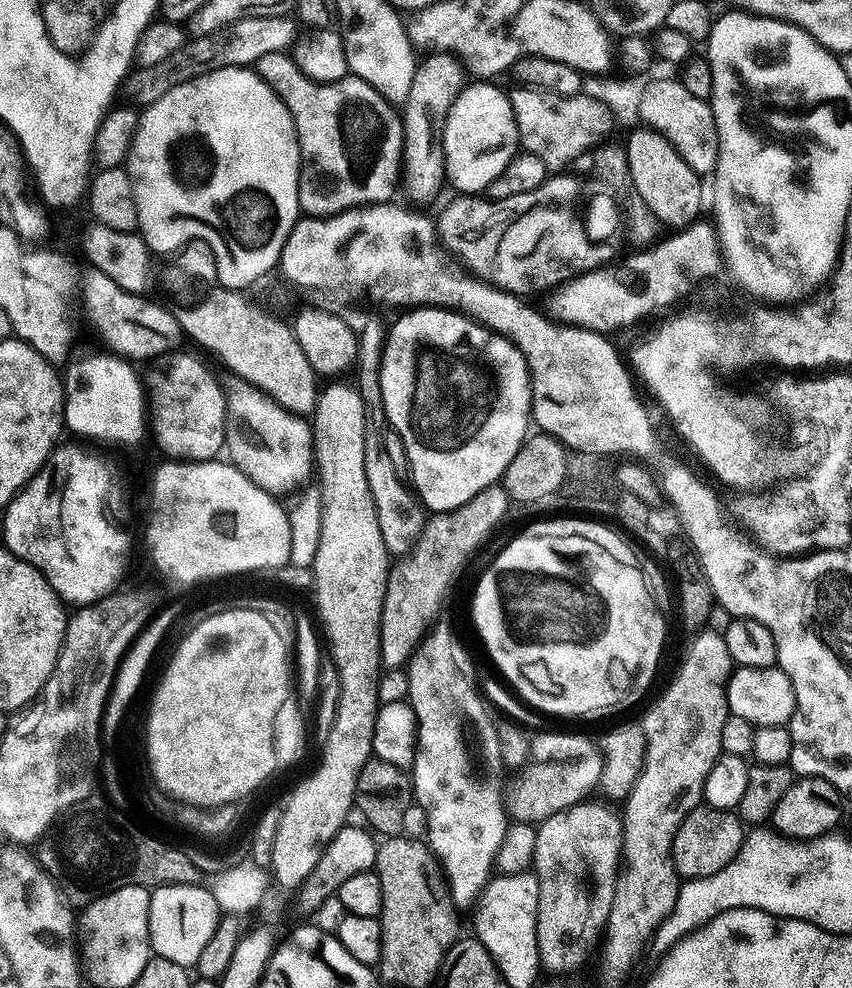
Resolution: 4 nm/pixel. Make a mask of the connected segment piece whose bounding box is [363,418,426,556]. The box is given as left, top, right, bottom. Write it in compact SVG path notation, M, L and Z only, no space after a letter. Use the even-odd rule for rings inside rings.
M384 418L382 424L378 424L378 428L382 429L376 432L376 424L368 424L368 420L365 420L365 433L363 434L365 461L363 465L366 480L370 485L371 497L374 498L379 530L382 532L384 545L391 555L401 556L411 549L412 543L415 543L417 537L420 536L420 532L424 528L426 512L403 477L394 469L394 462L391 461L385 450L385 434L389 426L388 419Z

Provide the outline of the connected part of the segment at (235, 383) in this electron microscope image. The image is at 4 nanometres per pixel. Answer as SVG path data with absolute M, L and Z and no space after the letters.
M235 375L228 376L223 385L228 402L226 421L226 456L246 478L250 478L271 496L284 498L287 492L296 492L314 476L312 454L312 425L303 415L283 408L273 396L249 381Z

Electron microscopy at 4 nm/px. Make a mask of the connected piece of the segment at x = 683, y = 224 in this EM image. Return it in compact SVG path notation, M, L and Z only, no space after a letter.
M636 126L636 129L628 136L626 151L629 162L630 178L632 179L631 191L638 197L639 203L644 204L652 212L661 225L664 224L668 230L686 229L689 224L693 224L701 215L700 199L705 199L706 192L700 189L702 178L662 138L660 134L653 131L652 128Z

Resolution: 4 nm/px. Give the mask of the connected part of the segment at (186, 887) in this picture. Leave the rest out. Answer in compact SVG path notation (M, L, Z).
M163 884L160 888L151 889L151 894L148 937L153 953L170 962L178 962L178 966L191 969L220 924L220 904L208 886L199 884Z

